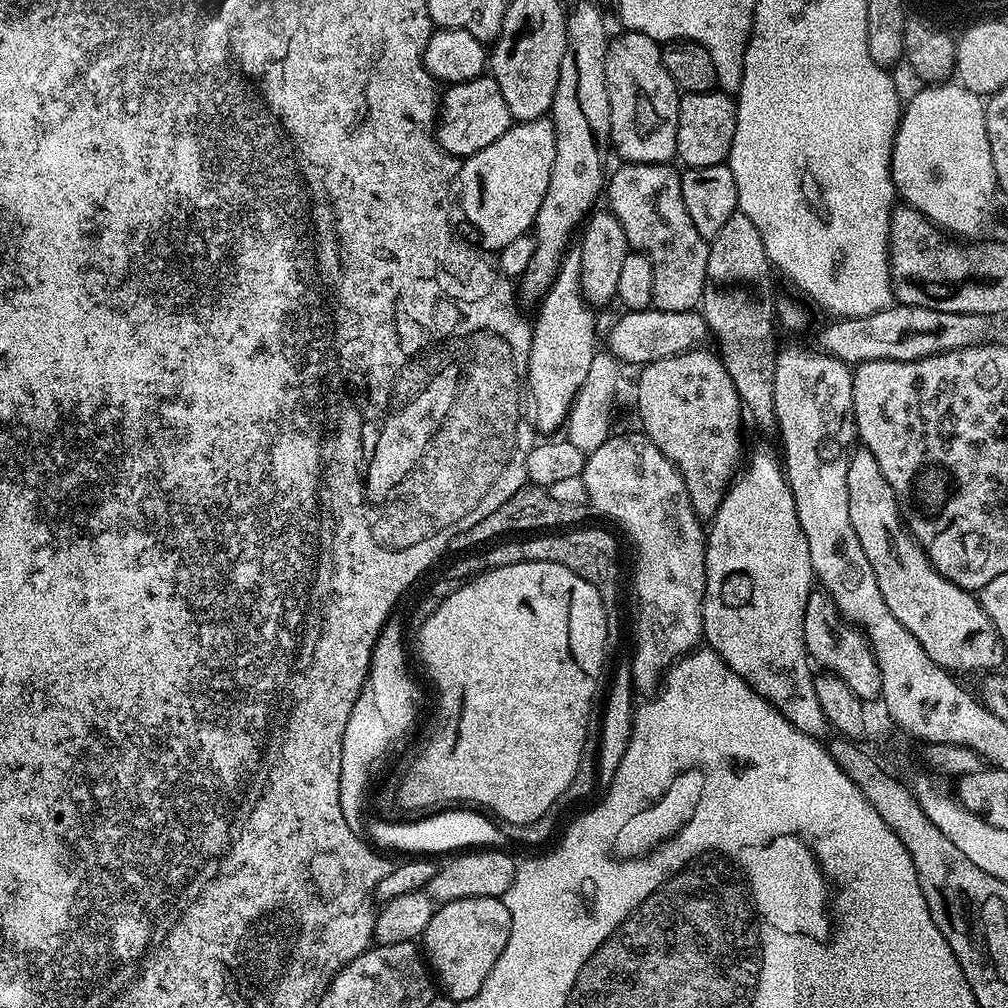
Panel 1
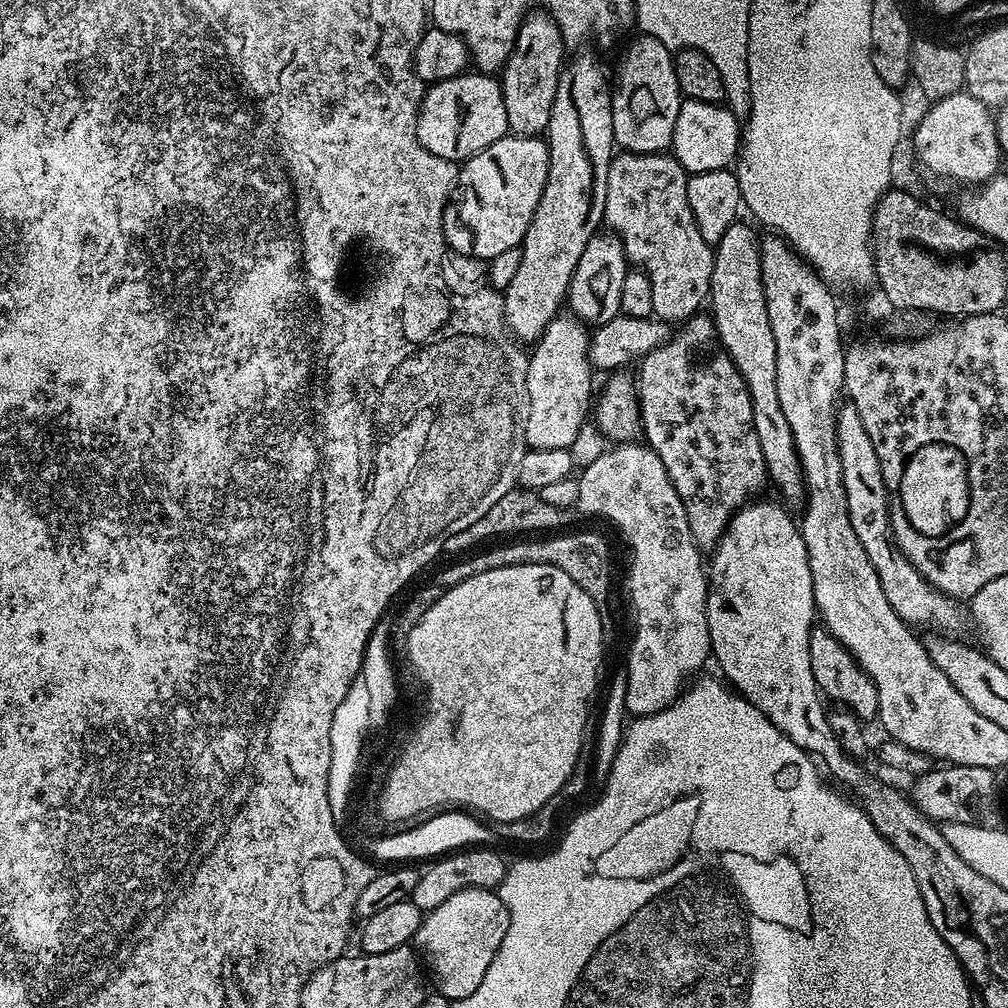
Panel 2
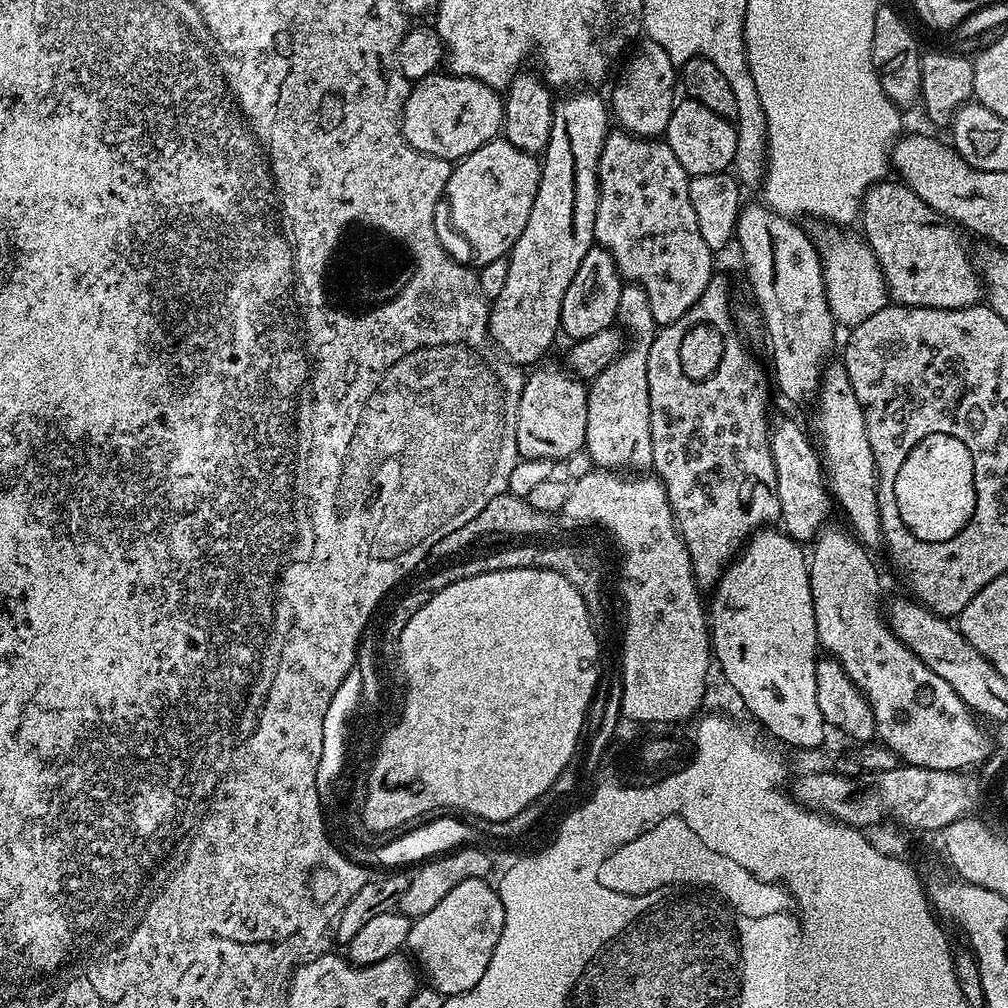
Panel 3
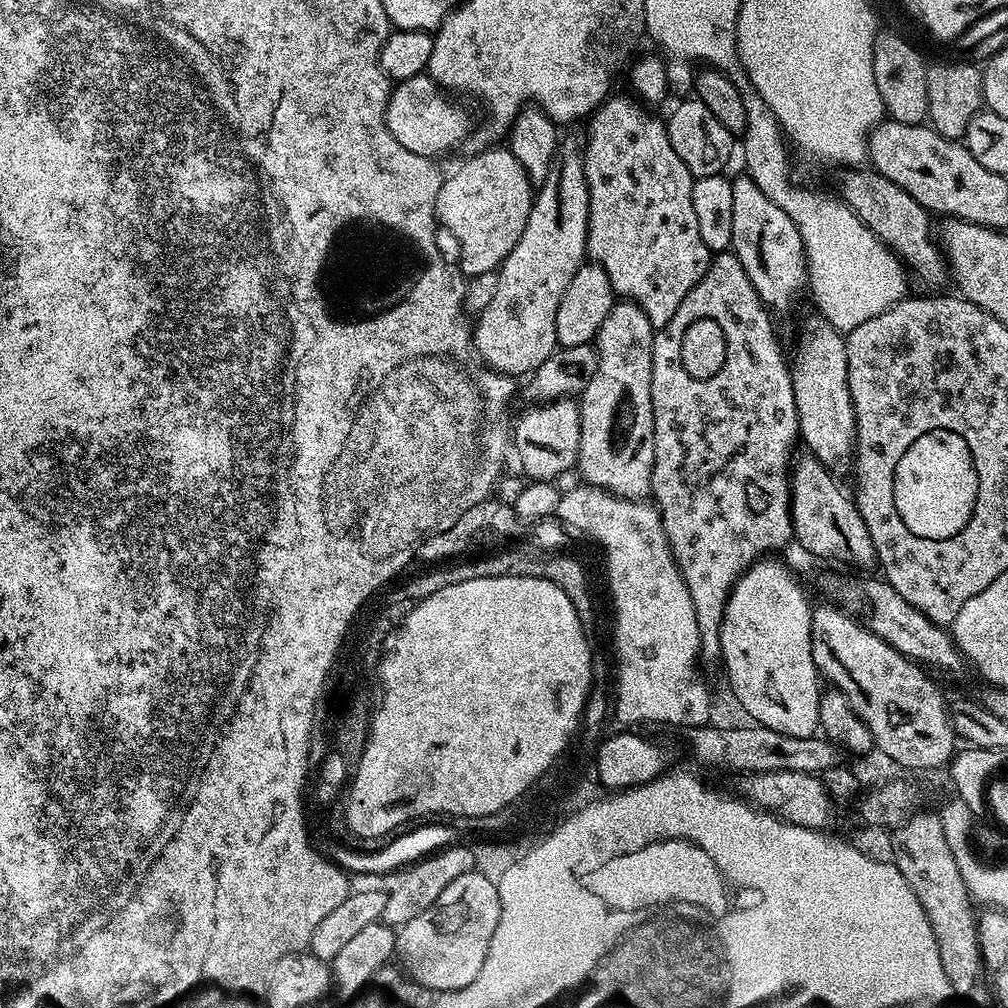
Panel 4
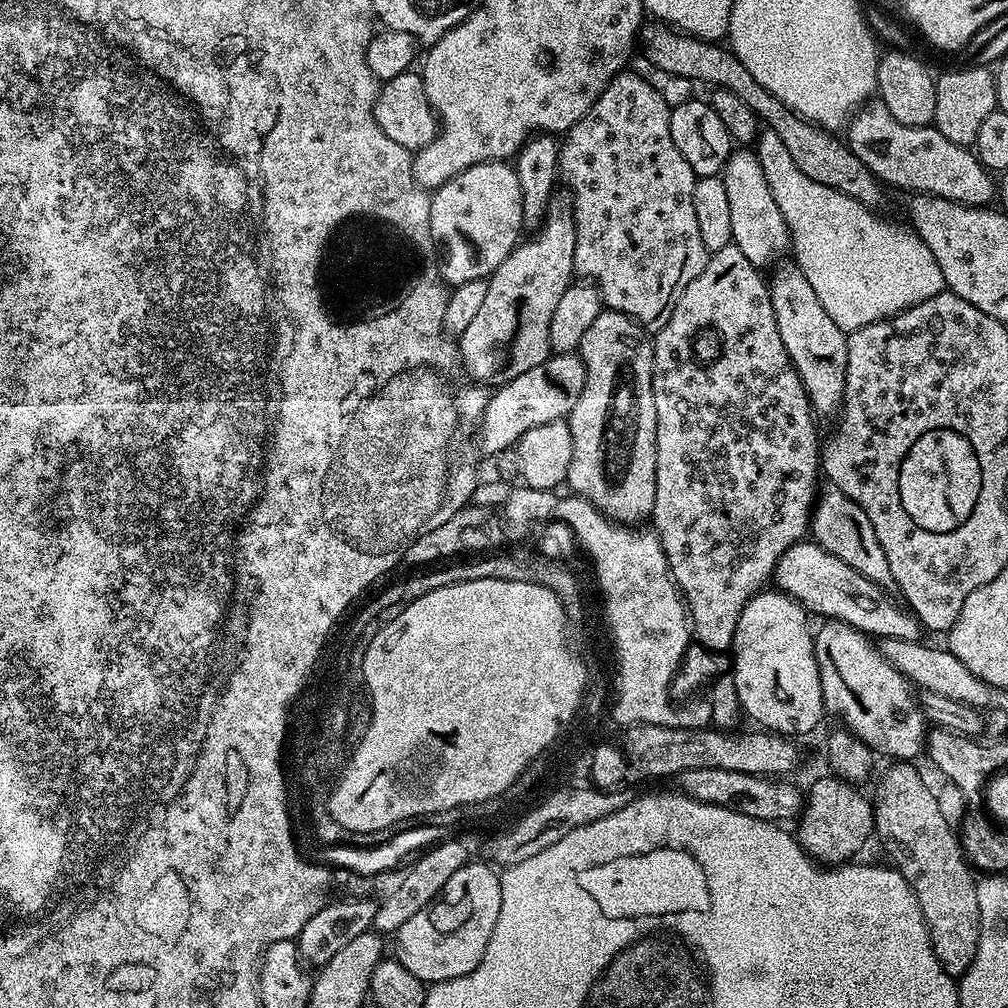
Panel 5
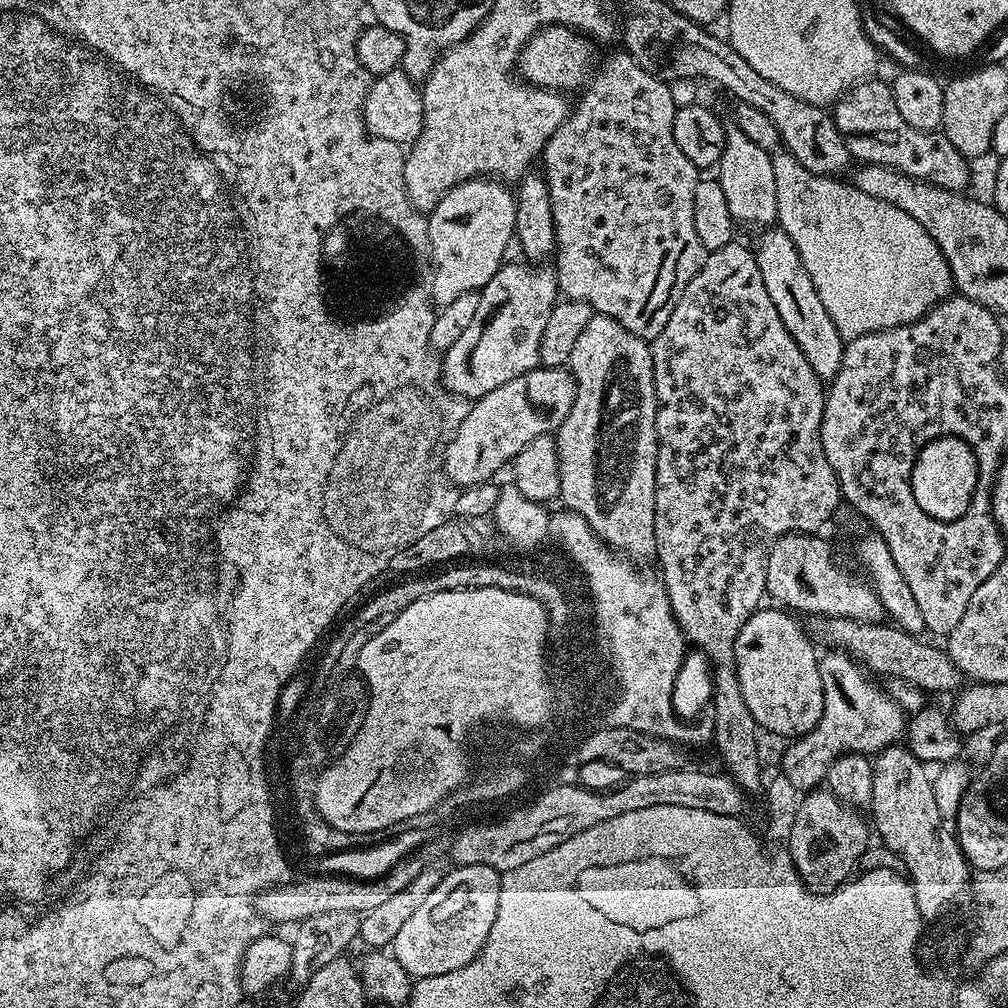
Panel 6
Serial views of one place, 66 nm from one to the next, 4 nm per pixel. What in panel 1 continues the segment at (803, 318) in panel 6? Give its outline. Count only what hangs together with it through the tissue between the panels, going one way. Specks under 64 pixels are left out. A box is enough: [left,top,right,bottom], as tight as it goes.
[846,447,1006,674]

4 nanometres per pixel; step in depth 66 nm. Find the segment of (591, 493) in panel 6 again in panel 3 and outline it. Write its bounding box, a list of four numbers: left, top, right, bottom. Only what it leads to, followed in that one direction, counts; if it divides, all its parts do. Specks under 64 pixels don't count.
[584,284,658,470]

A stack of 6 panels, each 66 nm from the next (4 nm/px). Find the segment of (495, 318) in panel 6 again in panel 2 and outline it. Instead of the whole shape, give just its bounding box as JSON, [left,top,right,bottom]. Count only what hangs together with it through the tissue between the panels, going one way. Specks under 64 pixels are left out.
[502,52,616,342]

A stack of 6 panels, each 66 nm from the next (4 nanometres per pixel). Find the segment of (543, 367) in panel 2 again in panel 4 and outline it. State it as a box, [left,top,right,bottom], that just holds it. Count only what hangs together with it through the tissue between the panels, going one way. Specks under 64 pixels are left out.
[514,398,580,481]

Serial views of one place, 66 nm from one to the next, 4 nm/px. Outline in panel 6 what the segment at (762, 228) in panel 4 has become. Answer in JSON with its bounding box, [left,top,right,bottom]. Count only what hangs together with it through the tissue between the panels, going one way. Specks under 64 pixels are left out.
[718,126,778,226]

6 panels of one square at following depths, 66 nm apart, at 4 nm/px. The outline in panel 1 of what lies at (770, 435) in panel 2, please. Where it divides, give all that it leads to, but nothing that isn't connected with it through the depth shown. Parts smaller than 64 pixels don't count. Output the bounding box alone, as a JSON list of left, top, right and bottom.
[702,210,778,433]

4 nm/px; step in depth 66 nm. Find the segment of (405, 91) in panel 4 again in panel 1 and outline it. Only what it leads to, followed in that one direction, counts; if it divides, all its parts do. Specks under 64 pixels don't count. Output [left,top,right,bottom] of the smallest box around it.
[434,74,513,158]

